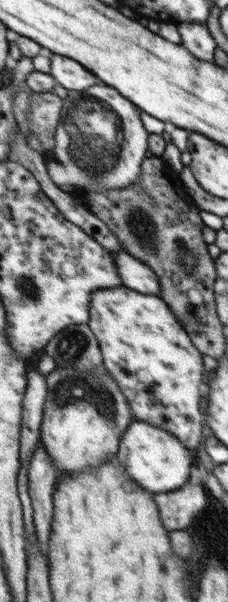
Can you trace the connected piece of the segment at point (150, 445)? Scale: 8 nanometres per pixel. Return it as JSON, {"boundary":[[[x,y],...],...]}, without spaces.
{"boundary":[[[134,419],[124,431],[116,454],[119,464],[125,468],[129,478],[139,486],[153,493],[168,493],[179,490],[189,482],[191,467],[195,460],[174,435],[162,427],[155,427],[146,421]]]}

